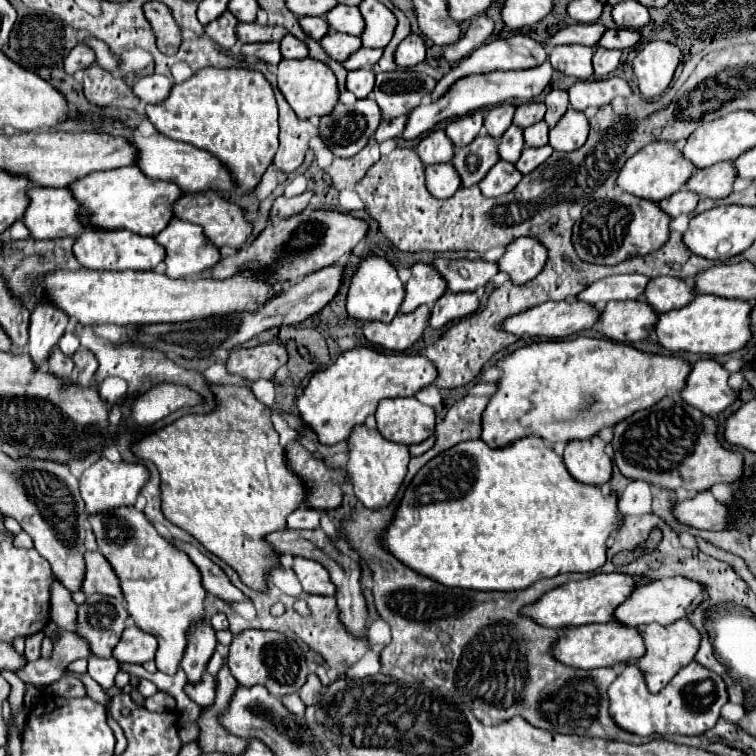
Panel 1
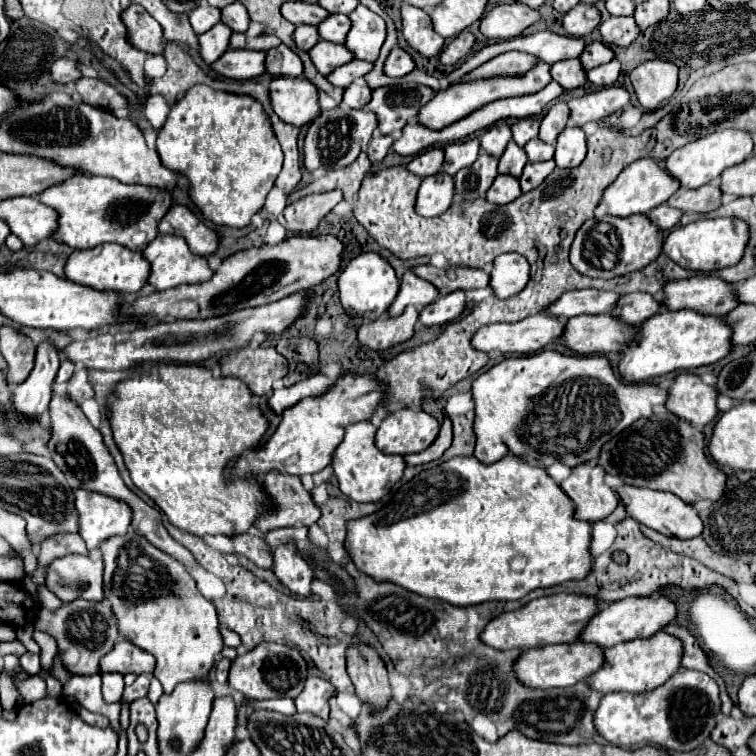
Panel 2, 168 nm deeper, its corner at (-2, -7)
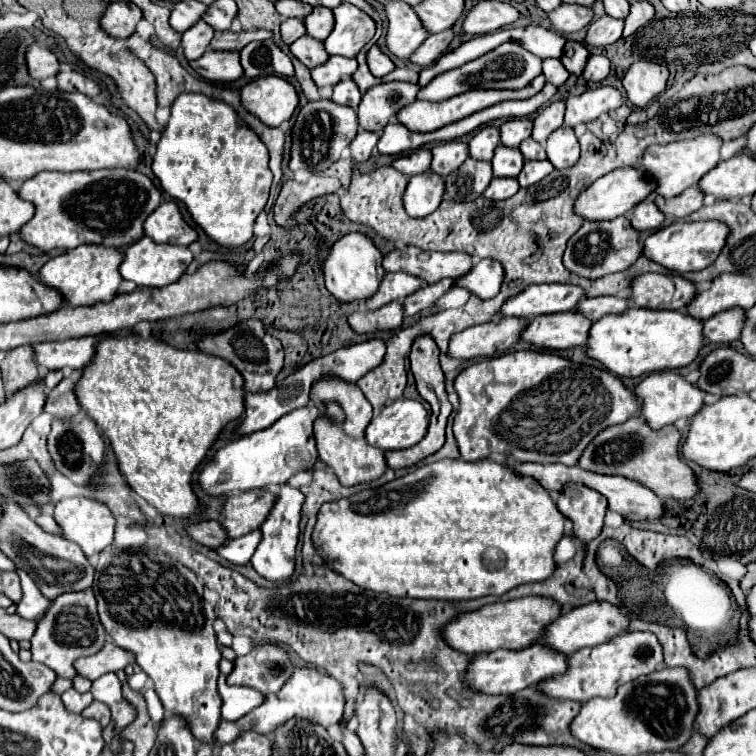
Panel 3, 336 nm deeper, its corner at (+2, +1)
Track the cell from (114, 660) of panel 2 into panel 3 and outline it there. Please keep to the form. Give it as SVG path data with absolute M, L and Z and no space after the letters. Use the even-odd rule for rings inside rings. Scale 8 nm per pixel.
M106 642L104 648L100 652L96 652L94 656L86 656L86 658L78 658L74 662L76 674L88 680L96 680L106 672L120 672L126 668L126 664L132 664L134 656L130 656L130 652L118 648L114 642Z

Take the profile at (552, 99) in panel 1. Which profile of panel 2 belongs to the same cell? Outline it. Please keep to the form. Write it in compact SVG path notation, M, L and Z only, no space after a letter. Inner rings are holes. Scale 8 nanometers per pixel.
M556 102L556 104L546 112L546 116L542 118L538 138L544 140L546 144L554 144L556 138L558 138L558 134L566 128L568 116L570 116L570 110L568 110L566 102Z

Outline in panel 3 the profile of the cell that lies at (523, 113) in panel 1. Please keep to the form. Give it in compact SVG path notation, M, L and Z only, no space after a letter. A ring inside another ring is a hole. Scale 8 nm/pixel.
M514 118L502 124L500 128L500 138L502 144L508 148L518 148L522 140L526 140L532 132L532 122L528 118Z

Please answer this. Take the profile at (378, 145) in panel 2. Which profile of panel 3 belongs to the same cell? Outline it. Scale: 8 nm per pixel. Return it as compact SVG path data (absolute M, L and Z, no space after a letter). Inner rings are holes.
M360 130L358 136L352 140L350 144L350 152L352 152L352 160L354 162L364 162L370 158L372 150L378 144L378 134L368 132L368 130Z

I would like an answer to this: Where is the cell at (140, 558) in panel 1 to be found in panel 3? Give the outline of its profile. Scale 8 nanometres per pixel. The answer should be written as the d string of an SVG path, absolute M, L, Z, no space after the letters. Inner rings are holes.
M108 548L100 554L100 562L96 566L96 578L94 578L94 586L92 586L94 594L96 594L96 600L98 600L98 616L100 616L100 622L102 626L106 628L106 634L110 634L110 638L114 640L116 646L128 650L134 654L136 658L136 664L154 680L154 690L158 694L158 698L162 700L162 706L168 714L176 714L180 716L188 728L192 730L194 738L196 740L202 740L206 744L214 744L214 732L218 730L218 724L220 724L220 706L222 706L222 700L218 696L218 690L216 690L216 678L218 678L218 662L220 662L220 650L218 650L218 644L216 644L216 634L212 630L212 624L216 620L216 612L214 612L214 606L204 598L204 586L196 580L194 572L188 570L186 566L182 566L180 562L176 562L174 558L166 556L166 554L152 554L152 550L148 548L142 548L142 550L118 550L118 548Z

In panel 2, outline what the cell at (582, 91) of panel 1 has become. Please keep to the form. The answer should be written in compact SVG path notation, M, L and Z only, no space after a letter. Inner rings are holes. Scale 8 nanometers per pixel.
M608 86L596 92L588 92L582 98L572 98L568 102L570 108L570 124L572 126L584 126L586 122L596 122L618 108L626 106L630 102L630 96L620 86Z

